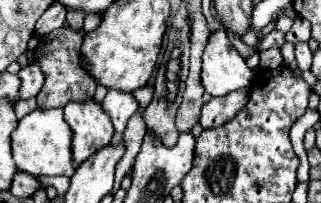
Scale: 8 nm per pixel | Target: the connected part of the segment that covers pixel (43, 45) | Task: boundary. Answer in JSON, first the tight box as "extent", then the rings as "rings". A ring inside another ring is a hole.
{"extent":[34,28,96,110],"rings":[[[60,28],[60,30],[54,30],[48,36],[40,38],[40,44],[34,52],[36,60],[40,62],[42,72],[46,76],[46,82],[40,90],[40,94],[36,96],[40,110],[64,108],[68,102],[84,102],[84,100],[90,100],[94,96],[96,82],[82,68],[82,58],[80,58],[82,38],[84,38],[84,34],[76,32],[74,28]]]}

